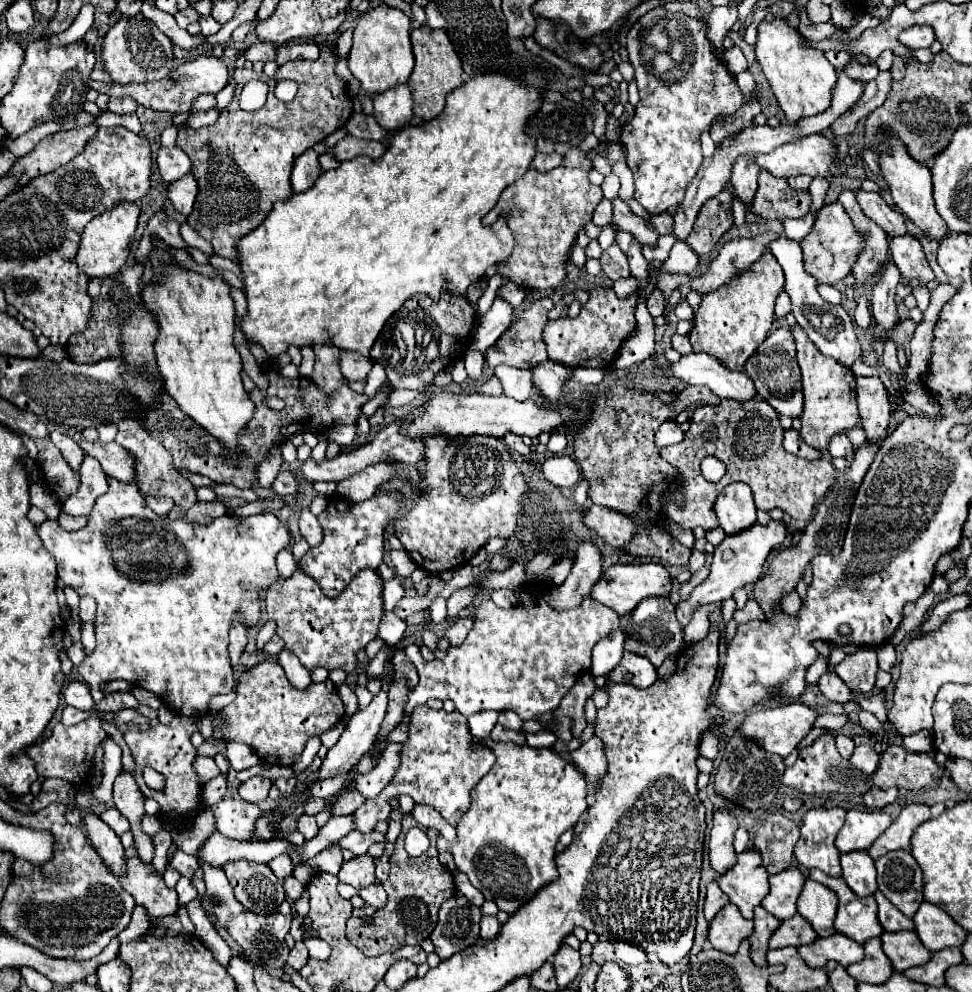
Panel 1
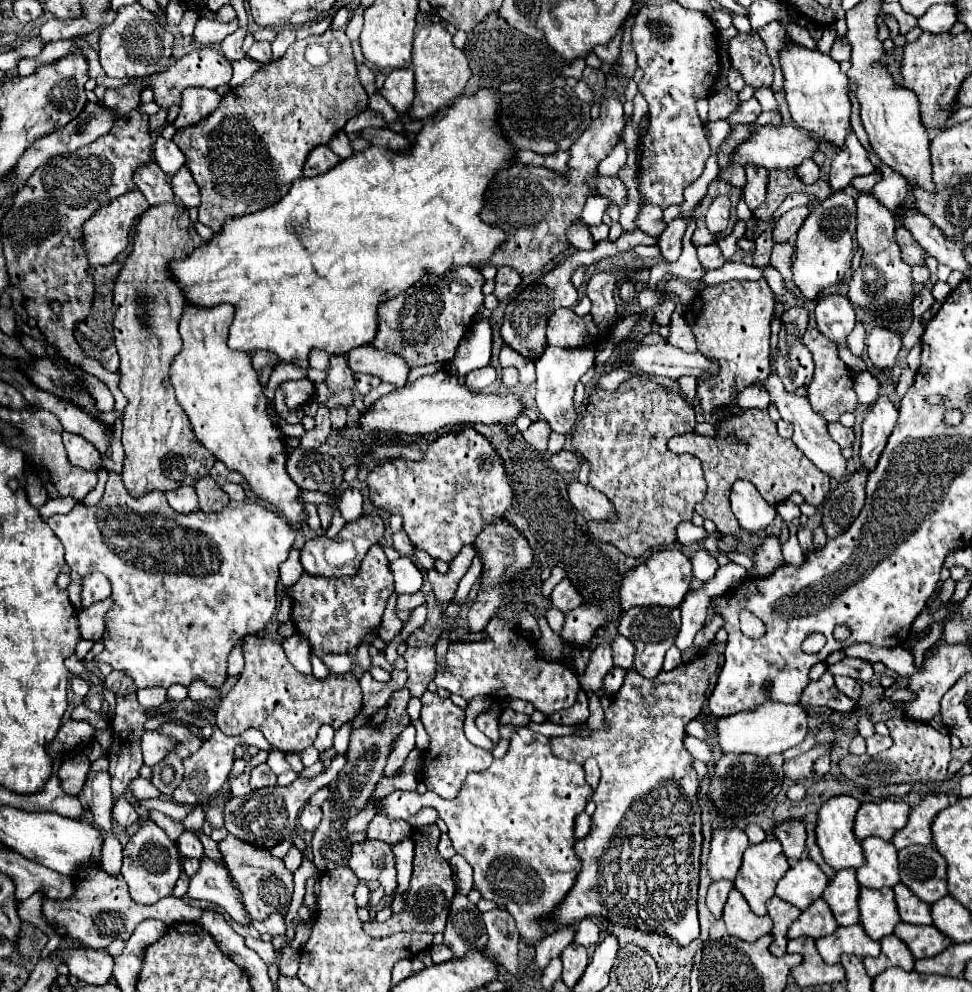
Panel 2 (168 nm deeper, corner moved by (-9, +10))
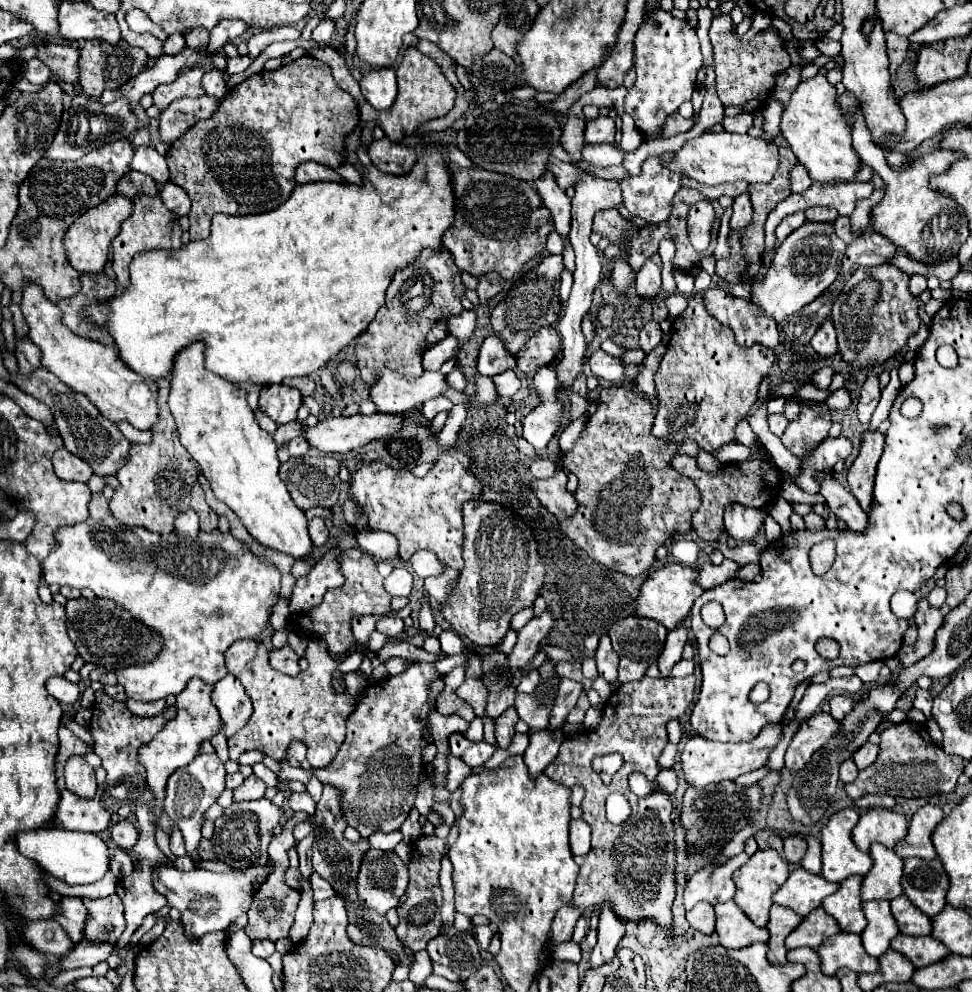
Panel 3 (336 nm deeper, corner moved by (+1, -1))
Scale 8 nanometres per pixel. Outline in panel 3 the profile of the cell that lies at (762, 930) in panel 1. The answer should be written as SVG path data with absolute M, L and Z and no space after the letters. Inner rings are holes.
M772 905L770 907L770 921L766 929L770 931L770 941L768 941L768 961L772 965L784 965L786 963L786 949L784 949L784 939L788 933L802 921L800 915L796 915L788 907Z

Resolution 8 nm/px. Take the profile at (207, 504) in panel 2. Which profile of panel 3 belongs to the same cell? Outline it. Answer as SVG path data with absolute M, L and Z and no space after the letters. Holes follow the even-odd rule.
M196 483L196 485L192 487L190 495L192 495L190 507L192 507L192 509L198 513L198 517L200 517L200 529L202 529L202 531L214 531L214 529L218 527L218 515L216 515L216 511L204 501L204 491L202 491L200 483Z

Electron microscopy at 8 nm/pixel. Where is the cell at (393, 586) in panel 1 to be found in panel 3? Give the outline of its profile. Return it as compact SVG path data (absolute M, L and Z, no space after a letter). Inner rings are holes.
M396 565L394 571L384 579L384 589L388 589L392 597L408 597L412 591L412 573Z

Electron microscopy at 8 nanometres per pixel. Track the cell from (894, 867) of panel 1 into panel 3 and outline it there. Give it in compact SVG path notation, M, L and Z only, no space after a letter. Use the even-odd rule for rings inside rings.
M906 859L904 861L904 875L902 875L902 891L904 895L928 917L934 917L946 905L946 891L948 891L948 875L940 863L940 859L932 859L930 865L926 859Z

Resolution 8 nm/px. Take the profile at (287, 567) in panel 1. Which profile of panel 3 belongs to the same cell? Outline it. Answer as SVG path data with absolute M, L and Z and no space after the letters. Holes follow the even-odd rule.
M280 597L278 603L276 603L276 607L274 607L274 611L272 611L270 623L272 623L274 629L280 629L280 627L284 627L288 623L288 617L290 617L290 605L288 605L286 599Z

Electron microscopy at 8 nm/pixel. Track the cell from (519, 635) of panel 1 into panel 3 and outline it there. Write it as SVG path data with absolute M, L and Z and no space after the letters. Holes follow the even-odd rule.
M516 691L516 711L520 715L520 719L530 727L530 731L540 731L548 727L548 719L550 719L550 711L552 711L552 703L554 697L548 695L548 703L536 703L536 693L528 695L528 693L520 693Z

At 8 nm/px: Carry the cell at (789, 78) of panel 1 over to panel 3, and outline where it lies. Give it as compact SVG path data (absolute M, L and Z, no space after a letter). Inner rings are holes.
M822 73L796 85L796 89L790 95L790 101L784 107L780 129L784 139L796 153L798 161L808 169L812 181L816 183L826 183L832 179L854 181L854 175L860 169L860 161L852 147L850 127L846 125L846 119L836 105L834 85L830 85Z

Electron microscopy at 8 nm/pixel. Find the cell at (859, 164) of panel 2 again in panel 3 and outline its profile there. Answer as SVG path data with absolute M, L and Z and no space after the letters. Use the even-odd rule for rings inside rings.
M810 207L804 211L806 219L808 221L836 221L838 217L838 211L836 209L830 209L830 207Z

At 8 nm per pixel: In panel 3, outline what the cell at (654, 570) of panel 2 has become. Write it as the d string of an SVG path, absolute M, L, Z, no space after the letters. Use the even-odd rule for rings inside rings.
M668 561L666 565L658 567L656 571L650 573L650 577L640 587L640 595L636 601L636 615L654 619L654 621L662 623L668 631L674 629L676 623L688 615L696 597L702 595L702 589L694 583L694 579L696 579L696 571L688 565Z

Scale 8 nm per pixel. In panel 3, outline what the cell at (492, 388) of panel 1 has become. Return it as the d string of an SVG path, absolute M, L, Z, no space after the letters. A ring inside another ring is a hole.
M504 371L500 375L494 375L492 381L496 383L496 391L500 397L512 397L520 387L520 379L514 371Z

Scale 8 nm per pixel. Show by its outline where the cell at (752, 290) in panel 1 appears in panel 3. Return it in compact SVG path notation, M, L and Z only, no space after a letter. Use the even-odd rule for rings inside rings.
M692 295L686 311L672 323L668 351L654 375L660 403L652 435L670 441L690 437L708 453L734 441L734 427L756 403L758 385L774 361L776 353L760 343L740 347L734 331L706 311L702 295Z

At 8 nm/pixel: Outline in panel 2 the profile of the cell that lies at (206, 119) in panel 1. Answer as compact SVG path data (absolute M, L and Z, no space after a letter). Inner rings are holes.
M186 88L182 92L182 102L180 102L180 114L174 120L174 126L180 130L190 124L198 124L198 120L204 120L214 108L218 108L222 96L216 90L208 88Z

